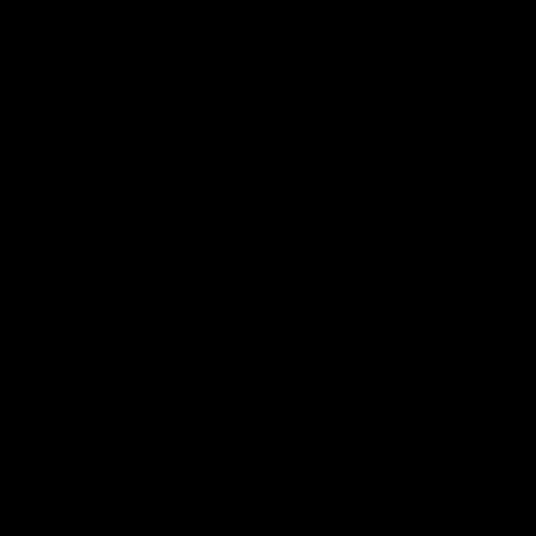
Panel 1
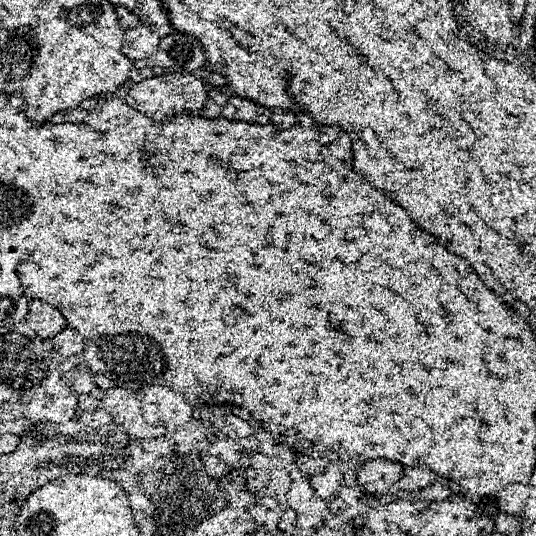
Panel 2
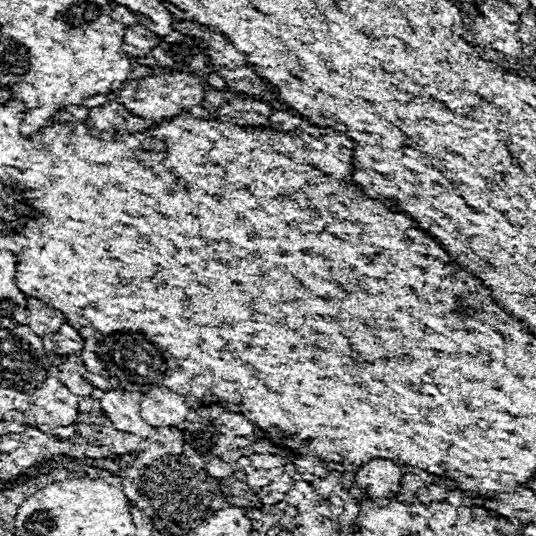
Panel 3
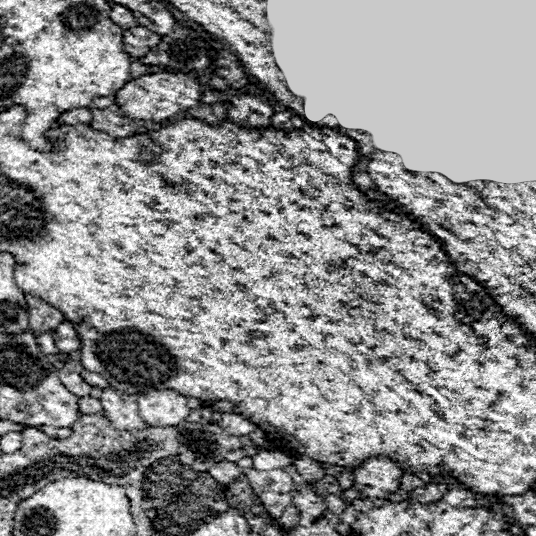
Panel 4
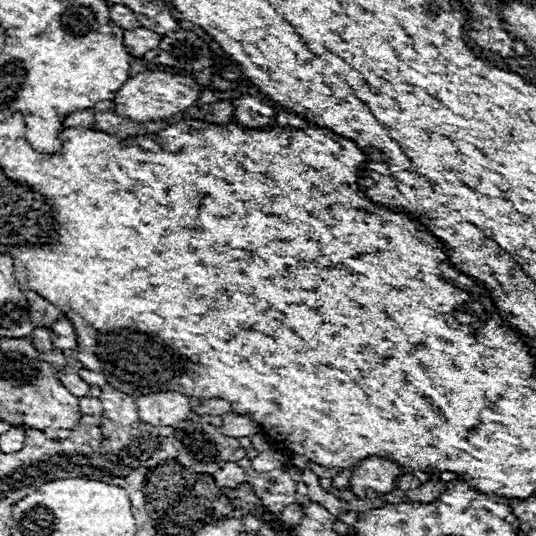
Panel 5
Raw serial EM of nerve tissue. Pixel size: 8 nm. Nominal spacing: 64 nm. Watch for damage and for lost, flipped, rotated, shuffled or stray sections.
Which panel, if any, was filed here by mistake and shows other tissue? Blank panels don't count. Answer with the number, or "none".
none

